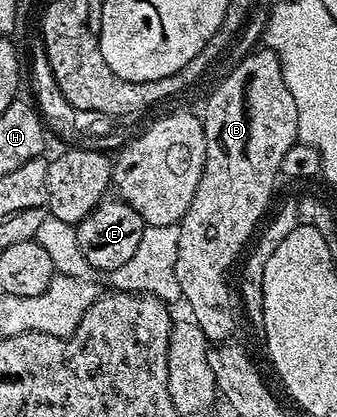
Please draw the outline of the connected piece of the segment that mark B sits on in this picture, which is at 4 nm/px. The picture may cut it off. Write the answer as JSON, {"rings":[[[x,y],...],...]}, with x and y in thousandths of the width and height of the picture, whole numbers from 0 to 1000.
{"rings":[[[772,118],[754,129],[733,132],[647,201],[644,218],[623,230],[620,247],[608,254],[602,290],[614,336],[614,384],[576,480],[531,535],[537,554],[519,652],[537,683],[537,712],[546,731],[561,731],[561,743],[573,751],[564,753],[570,772],[632,825],[656,825],[688,813],[680,808],[703,782],[709,734],[697,722],[694,698],[691,705],[680,698],[680,645],[703,616],[718,616],[715,597],[727,588],[730,597],[766,559],[777,540],[774,520],[783,518],[786,501],[810,475],[810,453],[822,446],[822,417],[828,422],[837,415],[843,374],[887,341],[875,240],[864,233],[864,211],[852,211],[834,146],[807,120]]]}

